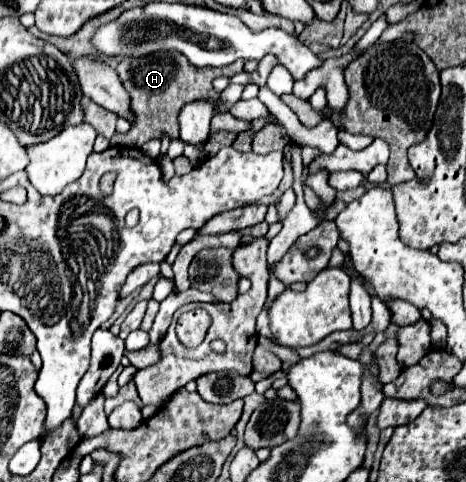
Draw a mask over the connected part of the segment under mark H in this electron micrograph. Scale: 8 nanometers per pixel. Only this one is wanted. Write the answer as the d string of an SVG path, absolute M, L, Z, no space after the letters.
M160 50L140 58L124 58L118 64L118 76L132 98L132 112L136 112L136 124L132 124L130 132L114 134L110 144L112 146L136 146L140 148L144 142L152 138L162 138L164 134L170 140L178 138L178 114L182 106L196 100L214 100L219 102L220 94L214 90L212 80L218 76L232 76L242 72L244 62L236 62L224 68L196 68L188 62L186 56L174 50Z

